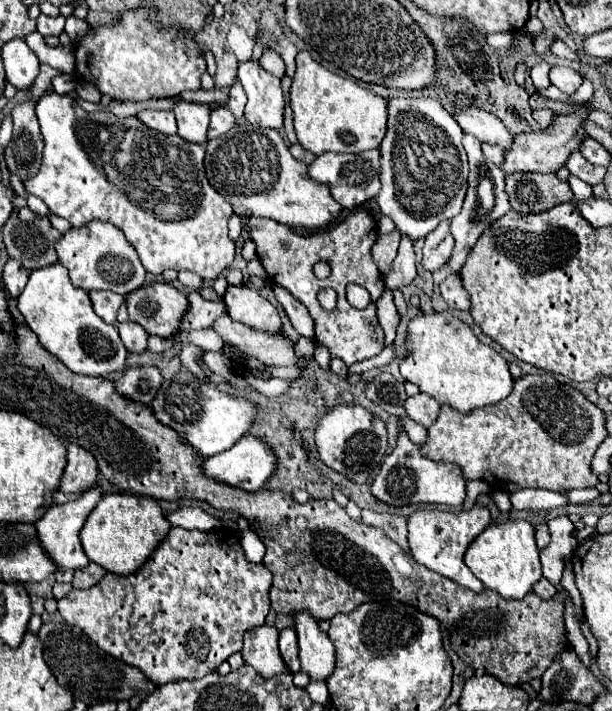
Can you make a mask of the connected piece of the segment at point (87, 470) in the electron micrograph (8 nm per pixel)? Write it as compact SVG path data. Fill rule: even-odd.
M68 445L68 463L64 469L64 477L60 481L60 491L76 493L86 491L98 479L98 463L86 449L78 445Z

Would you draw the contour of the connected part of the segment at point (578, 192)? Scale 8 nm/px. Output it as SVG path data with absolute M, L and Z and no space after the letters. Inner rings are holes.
M570 175L570 177L568 177L568 183L570 183L570 189L574 191L574 197L576 197L576 199L580 199L580 197L590 197L590 195L592 195L592 187L590 187L588 183L584 183L582 179Z

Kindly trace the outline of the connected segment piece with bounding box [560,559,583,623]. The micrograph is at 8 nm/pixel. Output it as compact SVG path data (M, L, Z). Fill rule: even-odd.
M570 559L565 562L560 583L568 591L570 597L573 600L575 608L574 615L576 615L576 621L578 621L578 623L582 623L582 600L580 597L580 592L578 591L575 584L574 573L572 571L572 562Z

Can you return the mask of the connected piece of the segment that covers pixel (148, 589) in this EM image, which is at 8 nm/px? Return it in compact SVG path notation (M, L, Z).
M172 527L166 535L166 539L160 541L160 545L154 549L154 553L148 557L146 565L142 565L138 571L130 575L116 575L116 573L106 573L104 579L100 579L94 587L90 589L72 589L64 599L58 601L58 613L64 617L68 625L80 627L102 651L110 653L112 657L138 667L154 685L164 685L168 681L176 679L202 679L204 675L216 671L220 663L224 663L232 653L242 649L242 635L248 629L264 625L264 619L270 611L270 599L268 591L272 587L272 573L262 565L262 563L250 563L244 555L244 549L240 545L240 537L234 531L188 531L188 529L178 529Z

